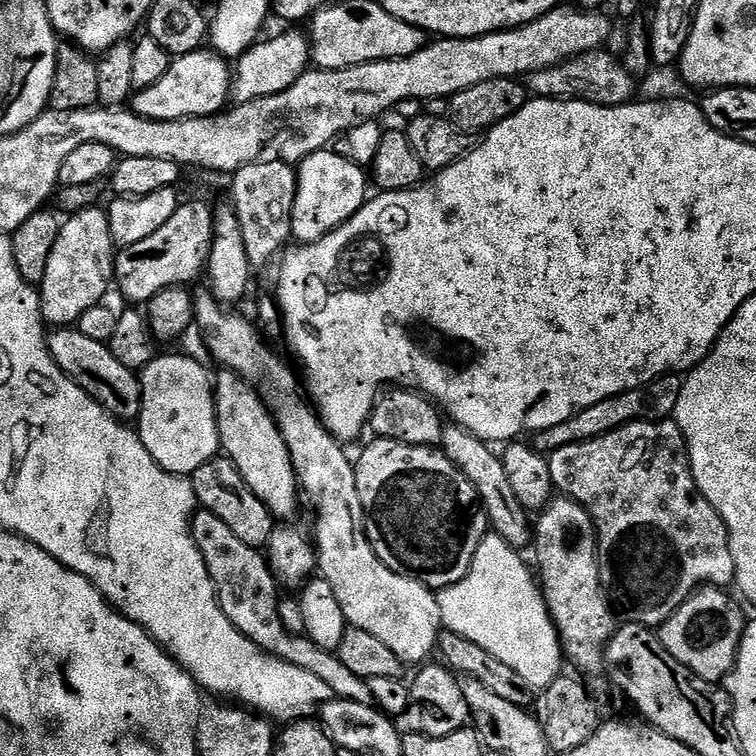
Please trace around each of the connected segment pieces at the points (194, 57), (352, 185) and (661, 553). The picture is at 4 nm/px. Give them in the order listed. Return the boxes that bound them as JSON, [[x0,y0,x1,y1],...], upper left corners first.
[[131,50,233,120],[292,150,370,244],[548,419,736,626]]

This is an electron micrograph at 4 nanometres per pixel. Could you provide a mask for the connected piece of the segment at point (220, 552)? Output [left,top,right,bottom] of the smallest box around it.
[191,511,373,705]

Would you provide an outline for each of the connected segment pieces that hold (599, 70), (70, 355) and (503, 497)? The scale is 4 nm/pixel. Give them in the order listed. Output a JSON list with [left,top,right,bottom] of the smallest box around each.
[[526,50,636,108],[47,326,140,422],[438,423,534,550]]

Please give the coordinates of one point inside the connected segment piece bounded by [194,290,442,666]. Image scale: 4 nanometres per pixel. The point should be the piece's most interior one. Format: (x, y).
(404, 613)

